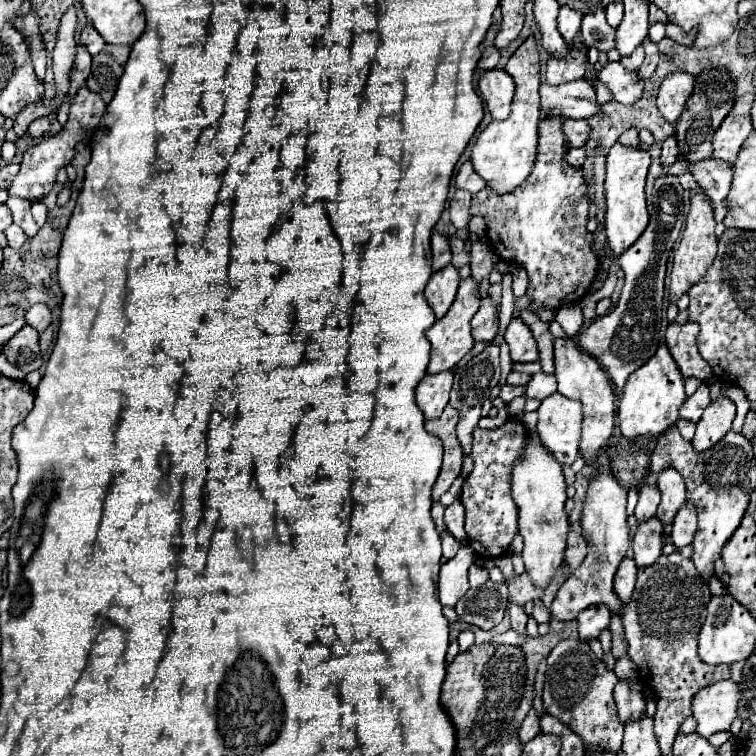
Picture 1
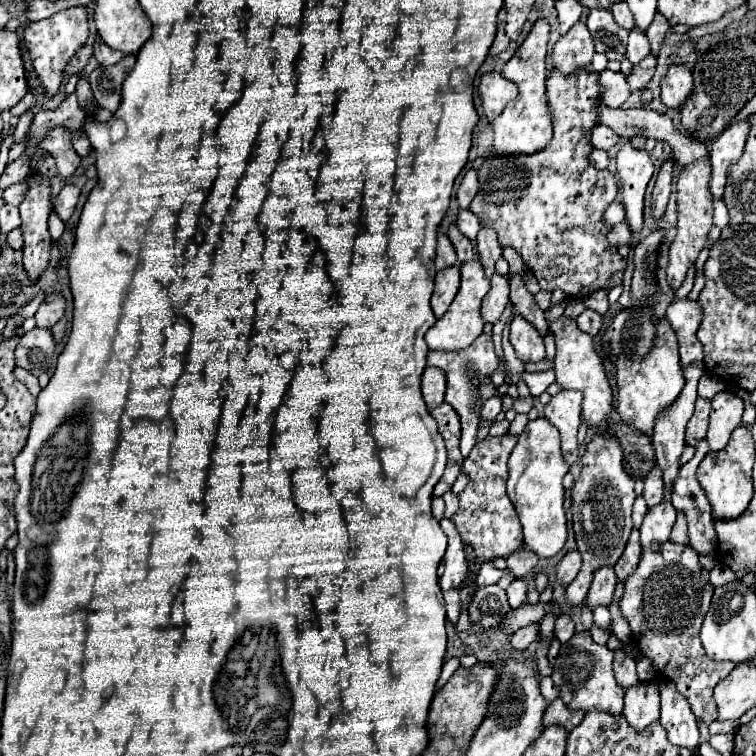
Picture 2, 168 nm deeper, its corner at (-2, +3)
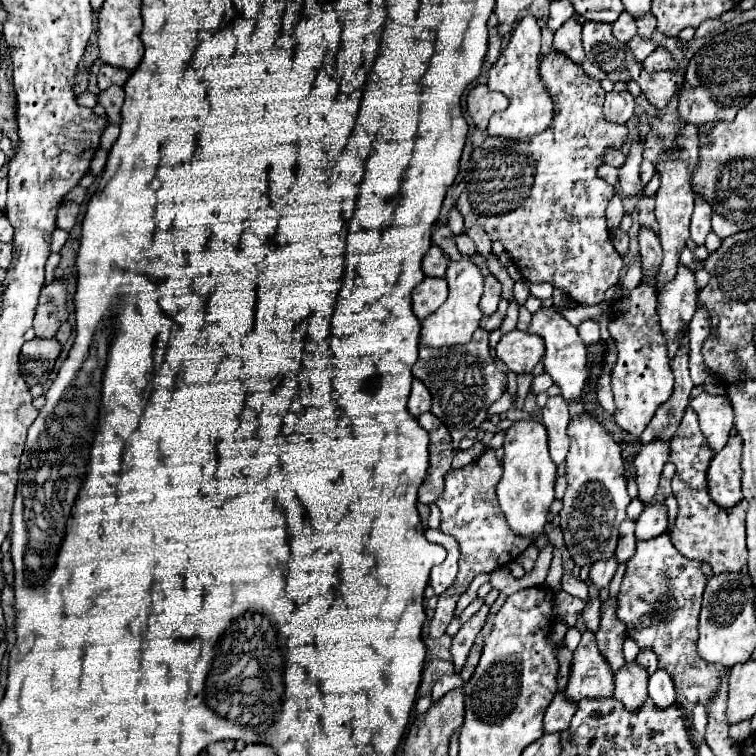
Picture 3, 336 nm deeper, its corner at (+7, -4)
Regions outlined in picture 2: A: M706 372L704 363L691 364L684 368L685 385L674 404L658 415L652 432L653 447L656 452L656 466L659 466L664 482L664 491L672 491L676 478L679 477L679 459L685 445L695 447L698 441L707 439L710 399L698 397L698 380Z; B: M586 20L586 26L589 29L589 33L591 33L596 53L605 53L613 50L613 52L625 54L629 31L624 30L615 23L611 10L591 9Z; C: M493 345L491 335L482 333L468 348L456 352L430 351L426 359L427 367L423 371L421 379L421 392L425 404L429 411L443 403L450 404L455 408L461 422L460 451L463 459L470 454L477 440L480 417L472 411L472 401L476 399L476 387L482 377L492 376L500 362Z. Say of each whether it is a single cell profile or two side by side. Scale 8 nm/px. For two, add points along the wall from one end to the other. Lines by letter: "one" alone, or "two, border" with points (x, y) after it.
A: two, border (697, 396), (694, 402), (693, 413), (685, 426), (684, 439), (686, 443)
B: one
C: two, border (427, 367), (439, 367), (445, 374), (444, 402)

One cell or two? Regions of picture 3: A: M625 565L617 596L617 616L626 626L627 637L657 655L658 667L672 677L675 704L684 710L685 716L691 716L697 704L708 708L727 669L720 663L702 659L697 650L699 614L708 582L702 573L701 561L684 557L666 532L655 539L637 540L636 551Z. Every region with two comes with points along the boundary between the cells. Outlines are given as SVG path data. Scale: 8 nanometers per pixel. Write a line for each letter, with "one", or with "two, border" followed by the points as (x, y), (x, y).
A: one

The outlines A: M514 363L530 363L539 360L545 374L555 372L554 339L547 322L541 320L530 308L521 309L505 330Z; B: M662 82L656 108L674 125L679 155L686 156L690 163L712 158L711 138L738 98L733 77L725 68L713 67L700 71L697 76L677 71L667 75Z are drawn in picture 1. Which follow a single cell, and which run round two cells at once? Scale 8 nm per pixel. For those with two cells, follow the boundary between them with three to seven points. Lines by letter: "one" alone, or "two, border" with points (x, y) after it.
A: two, border (518, 315), (529, 329), (536, 343), (538, 359)
B: two, border (694, 76), (692, 91), (674, 124)

